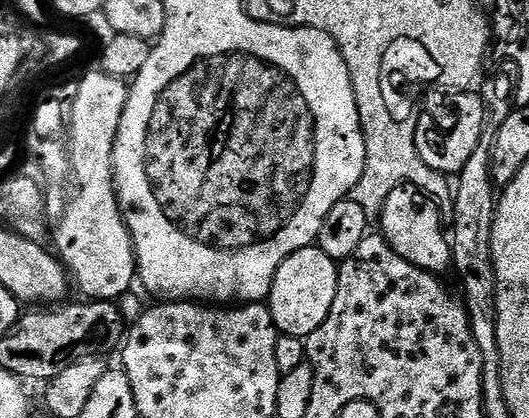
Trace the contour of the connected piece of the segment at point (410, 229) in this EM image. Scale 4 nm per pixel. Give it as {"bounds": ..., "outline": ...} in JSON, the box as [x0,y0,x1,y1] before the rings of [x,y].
{"bounds":[380,183,453,277],"outline":[[[404,183],[392,189],[387,200],[383,203],[380,216],[380,234],[386,244],[393,249],[404,261],[416,265],[425,271],[431,271],[439,277],[445,276],[445,271],[451,270],[453,253],[451,240],[444,230],[444,224],[438,206],[430,196],[424,194],[416,185]]]}

